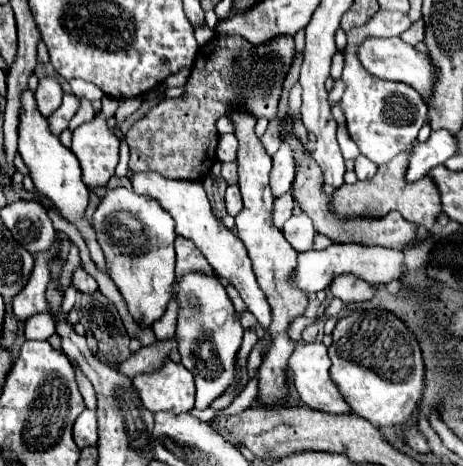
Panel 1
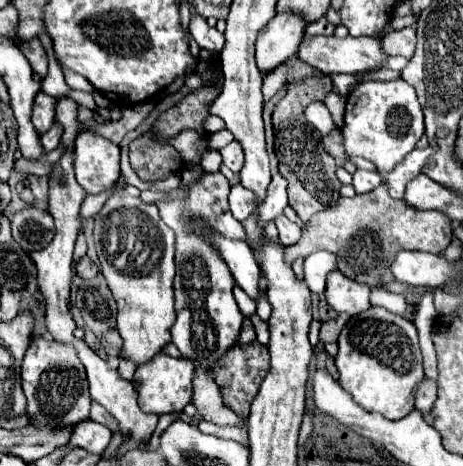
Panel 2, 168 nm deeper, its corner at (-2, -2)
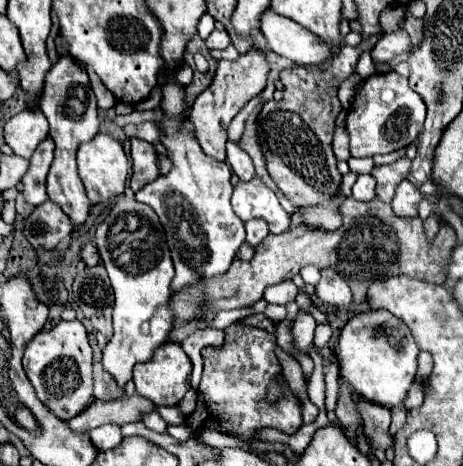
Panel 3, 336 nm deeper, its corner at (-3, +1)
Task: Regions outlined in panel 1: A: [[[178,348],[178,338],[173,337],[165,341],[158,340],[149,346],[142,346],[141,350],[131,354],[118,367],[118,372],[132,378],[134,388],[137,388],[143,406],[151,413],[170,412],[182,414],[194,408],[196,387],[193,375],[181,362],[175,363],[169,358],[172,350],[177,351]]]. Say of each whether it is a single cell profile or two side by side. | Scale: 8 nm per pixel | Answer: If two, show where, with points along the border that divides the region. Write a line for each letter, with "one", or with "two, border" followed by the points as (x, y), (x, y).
A: two, border (168, 359), (154, 371), (140, 372), (131, 377)

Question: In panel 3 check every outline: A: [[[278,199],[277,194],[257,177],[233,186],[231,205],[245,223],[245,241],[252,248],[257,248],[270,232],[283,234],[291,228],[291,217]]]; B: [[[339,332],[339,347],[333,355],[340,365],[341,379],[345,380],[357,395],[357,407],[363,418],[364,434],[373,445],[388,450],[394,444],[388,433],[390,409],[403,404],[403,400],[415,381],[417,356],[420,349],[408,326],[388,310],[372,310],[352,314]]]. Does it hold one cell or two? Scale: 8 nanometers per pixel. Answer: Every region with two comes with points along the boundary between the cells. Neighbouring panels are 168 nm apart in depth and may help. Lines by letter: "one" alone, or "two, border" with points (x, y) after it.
A: two, border (244, 222), (248, 219), (260, 218), (268, 225), (270, 231)
B: two, border (358, 396), (384, 405), (389, 409)

